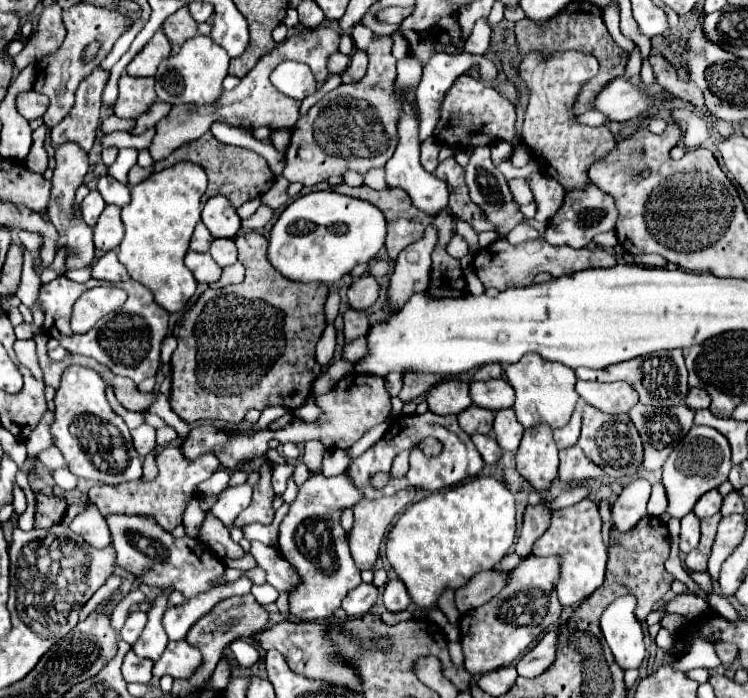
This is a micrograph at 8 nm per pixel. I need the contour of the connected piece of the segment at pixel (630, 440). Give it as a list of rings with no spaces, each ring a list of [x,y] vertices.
[[[585,406],[579,446],[583,448],[585,456],[611,478],[625,478],[625,476],[633,478],[643,470],[643,440],[627,414],[611,416],[593,406]]]

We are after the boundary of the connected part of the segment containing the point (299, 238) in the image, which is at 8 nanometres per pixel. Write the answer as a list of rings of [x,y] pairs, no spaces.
[[[331,190],[311,192],[289,204],[275,222],[269,238],[269,260],[289,280],[337,282],[357,264],[371,262],[383,248],[387,220],[371,202]]]

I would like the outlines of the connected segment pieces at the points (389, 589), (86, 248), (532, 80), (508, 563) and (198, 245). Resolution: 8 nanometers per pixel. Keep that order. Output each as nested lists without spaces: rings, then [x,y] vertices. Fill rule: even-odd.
[[[397,578],[387,580],[385,590],[383,590],[383,602],[389,612],[401,612],[401,610],[409,608],[411,598],[407,594],[407,588],[401,584],[401,580],[397,580]]]
[[[59,144],[55,148],[55,160],[57,166],[53,170],[53,190],[51,190],[51,204],[49,204],[49,218],[55,224],[57,232],[61,234],[61,240],[69,246],[69,256],[67,256],[67,270],[73,268],[85,268],[95,262],[95,246],[93,246],[93,230],[83,224],[81,212],[77,210],[77,216],[73,216],[73,200],[75,200],[75,190],[79,184],[83,184],[83,176],[87,174],[87,152],[79,144]]]
[[[535,50],[529,52],[519,66],[519,74],[531,90],[519,140],[527,148],[531,148],[539,170],[555,178],[565,190],[583,190],[587,184],[591,184],[587,176],[589,166],[607,156],[617,146],[617,140],[607,126],[583,126],[575,122],[577,116],[571,112],[583,84],[591,80],[597,74],[597,70],[599,62],[595,56],[569,50],[551,52],[551,56],[543,56]]]
[[[515,552],[513,554],[507,554],[495,568],[499,568],[499,570],[513,570],[515,566],[519,566],[519,562],[523,562],[525,558],[523,556],[517,556]]]
[[[199,222],[197,228],[195,228],[195,232],[193,232],[193,238],[191,238],[191,250],[193,252],[207,252],[209,246],[211,246],[211,242],[213,242],[211,232],[205,228],[203,222]]]

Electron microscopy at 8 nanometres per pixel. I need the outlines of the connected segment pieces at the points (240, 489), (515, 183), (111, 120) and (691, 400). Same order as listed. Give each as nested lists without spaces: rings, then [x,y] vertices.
[[[249,482],[225,488],[209,512],[217,516],[227,528],[231,528],[235,516],[251,504],[251,492],[253,492],[253,486]]]
[[[517,178],[517,180],[509,180],[509,188],[511,188],[511,194],[513,194],[513,200],[517,206],[523,206],[523,204],[529,204],[533,202],[533,194],[531,194],[531,188],[527,186],[527,182],[523,178]]]
[[[115,114],[109,116],[109,118],[105,118],[103,124],[101,124],[103,132],[115,132],[115,130],[127,132],[127,130],[131,130],[133,126],[135,126],[135,120],[123,120],[123,118],[117,118]]]
[[[691,388],[687,398],[685,398],[685,404],[691,408],[691,410],[703,410],[703,408],[709,408],[709,402],[711,398],[707,396],[705,390],[701,388]]]

